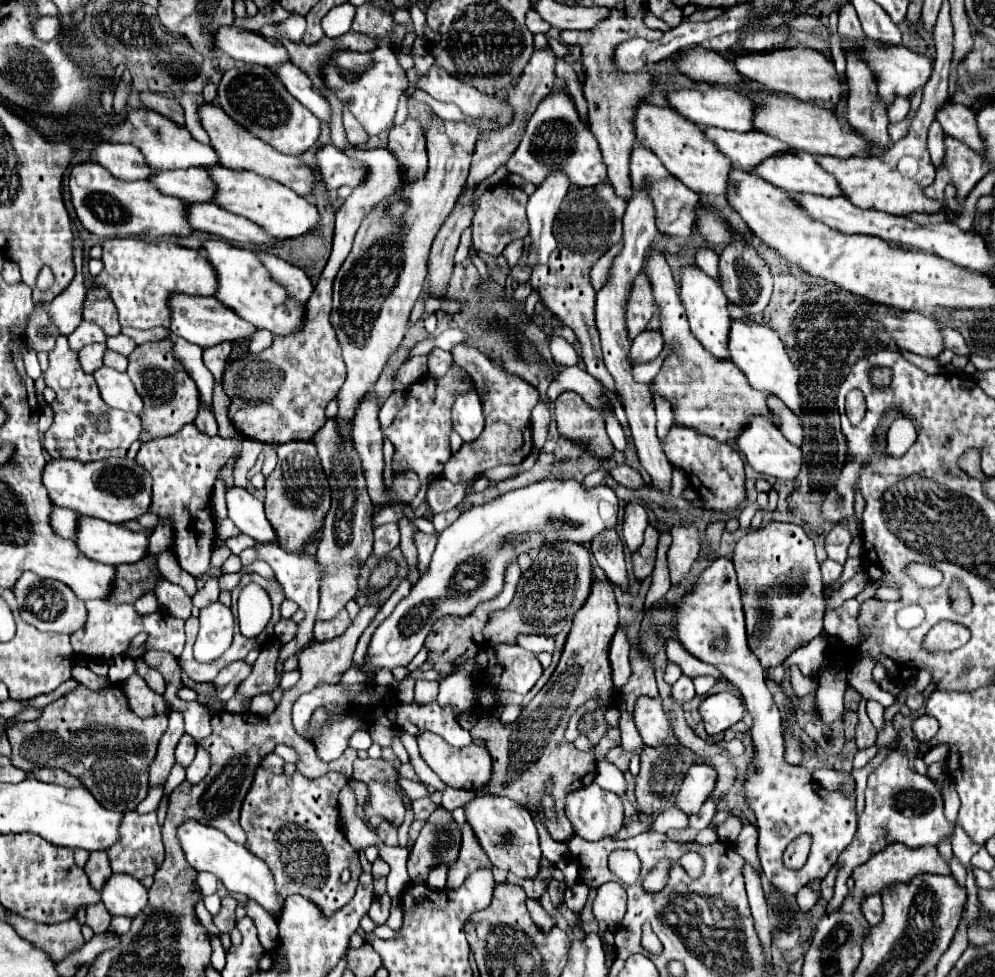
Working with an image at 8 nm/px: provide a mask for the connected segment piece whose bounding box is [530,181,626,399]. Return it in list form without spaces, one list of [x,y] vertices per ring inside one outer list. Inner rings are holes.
[[[598,183],[598,187],[582,187],[578,191],[570,191],[560,205],[560,243],[550,253],[546,267],[546,275],[532,275],[530,285],[540,291],[542,303],[550,309],[550,313],[558,315],[562,323],[566,323],[582,343],[582,357],[586,363],[586,371],[604,383],[608,391],[612,391],[618,399],[618,391],[614,387],[614,379],[608,373],[602,361],[600,339],[594,323],[594,303],[596,291],[590,287],[590,267],[614,245],[622,239],[622,215],[626,211],[626,199],[618,197],[612,185]]]

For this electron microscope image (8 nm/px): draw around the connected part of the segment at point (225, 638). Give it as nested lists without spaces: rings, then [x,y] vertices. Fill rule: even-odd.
[[[212,603],[200,611],[200,633],[194,645],[198,661],[212,661],[220,657],[232,643],[234,617],[222,603]]]

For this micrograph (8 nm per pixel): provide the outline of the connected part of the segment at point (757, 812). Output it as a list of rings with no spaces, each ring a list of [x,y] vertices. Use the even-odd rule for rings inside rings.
[[[718,557],[708,569],[704,569],[692,583],[688,595],[672,607],[676,609],[672,637],[696,659],[718,667],[726,681],[740,689],[746,709],[752,715],[750,735],[754,759],[748,763],[744,775],[744,799],[752,809],[758,827],[758,857],[768,881],[780,891],[796,895],[810,881],[824,879],[842,851],[852,842],[858,825],[856,795],[840,789],[828,791],[812,779],[808,769],[794,769],[784,761],[780,711],[766,687],[764,669],[746,641],[740,587],[730,557]],[[804,833],[812,837],[808,861],[798,871],[788,869],[782,863],[786,845]]]

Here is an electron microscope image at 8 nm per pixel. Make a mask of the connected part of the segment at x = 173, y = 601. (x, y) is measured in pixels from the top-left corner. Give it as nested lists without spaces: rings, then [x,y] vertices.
[[[162,579],[156,587],[158,587],[156,597],[158,597],[158,603],[162,609],[166,609],[170,615],[180,617],[180,619],[190,617],[192,597],[180,585],[174,585],[174,583]]]

